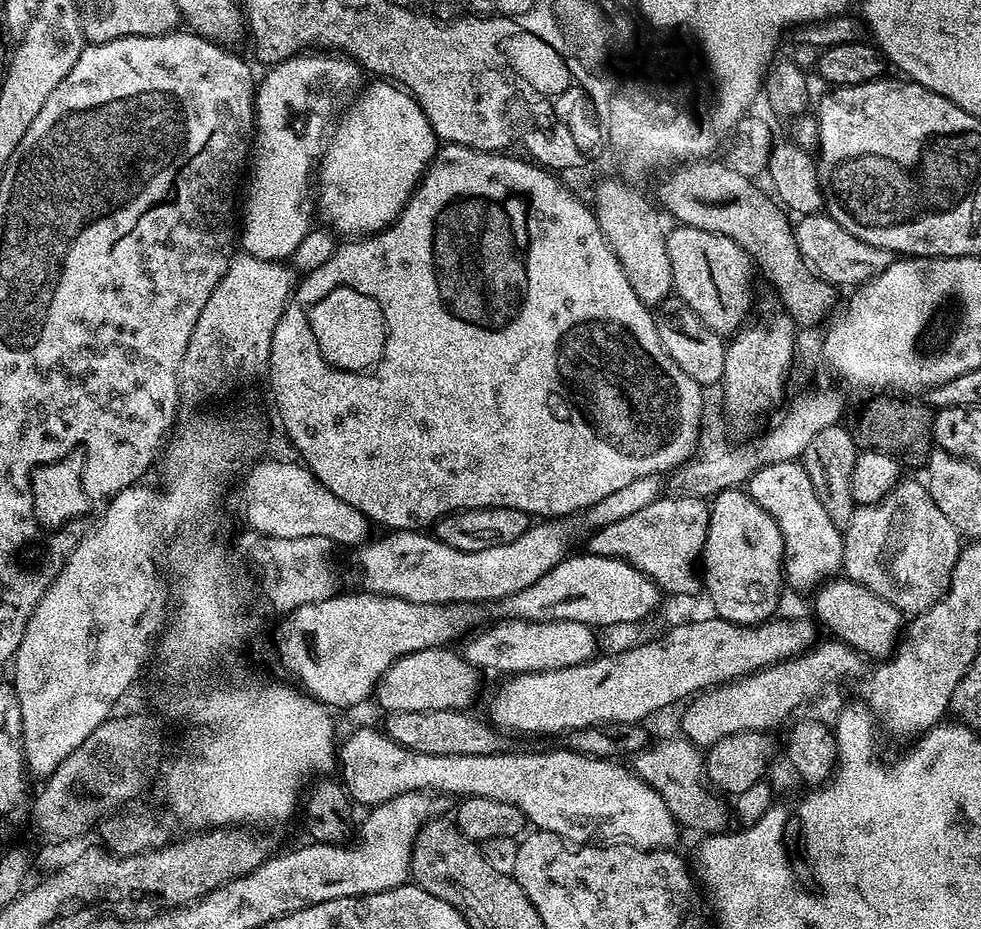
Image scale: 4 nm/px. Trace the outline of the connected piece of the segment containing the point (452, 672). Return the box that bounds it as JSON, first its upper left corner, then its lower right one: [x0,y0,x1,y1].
[374,647,481,712]

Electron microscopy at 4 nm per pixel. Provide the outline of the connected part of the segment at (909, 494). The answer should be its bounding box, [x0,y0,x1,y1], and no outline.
[842,479,962,614]

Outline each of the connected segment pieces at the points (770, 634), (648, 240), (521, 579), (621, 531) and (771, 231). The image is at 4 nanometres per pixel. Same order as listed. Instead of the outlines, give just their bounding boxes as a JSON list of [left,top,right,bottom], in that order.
[[487,618,817,734],[595,180,674,306],[359,518,576,604],[587,495,710,596],[657,160,837,326]]

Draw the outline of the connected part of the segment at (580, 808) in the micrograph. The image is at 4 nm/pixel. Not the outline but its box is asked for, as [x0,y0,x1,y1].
[338,728,678,850]

